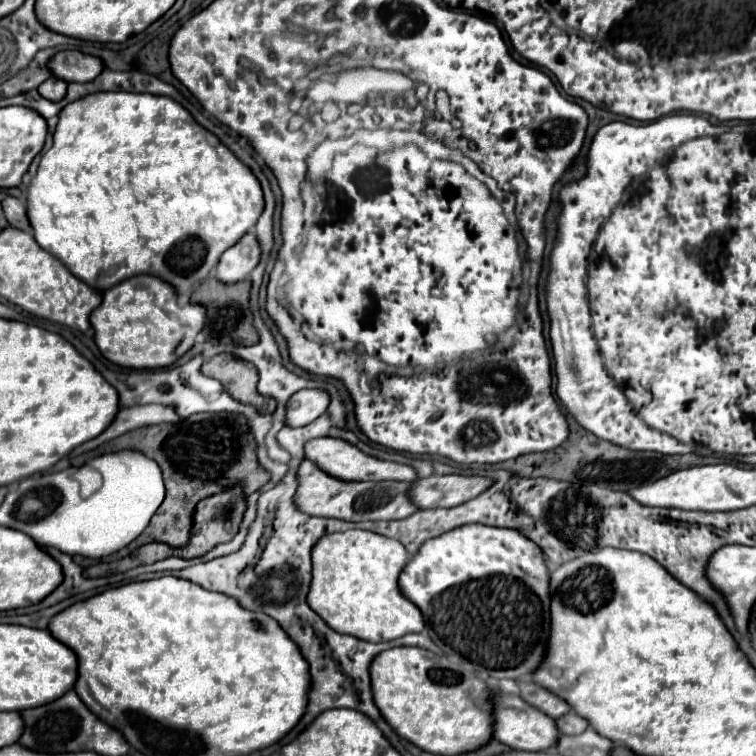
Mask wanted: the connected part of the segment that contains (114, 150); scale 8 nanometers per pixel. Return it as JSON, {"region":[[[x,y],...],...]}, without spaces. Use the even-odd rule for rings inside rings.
{"region":[[[92,93],[88,97],[72,101],[72,105],[66,105],[58,113],[54,145],[42,155],[38,173],[34,175],[28,189],[28,219],[38,245],[58,257],[76,277],[86,281],[86,285],[92,285],[92,289],[96,289],[98,293],[104,293],[106,289],[132,275],[154,275],[172,285],[180,299],[186,299],[208,277],[212,267],[220,261],[220,255],[256,225],[262,209],[264,197],[258,179],[242,161],[234,157],[234,153],[226,145],[218,141],[216,135],[198,125],[194,117],[174,99],[142,93]]]}

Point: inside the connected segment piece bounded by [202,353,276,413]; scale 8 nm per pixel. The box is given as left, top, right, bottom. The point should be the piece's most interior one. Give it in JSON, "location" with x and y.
{"location":[240,377]}

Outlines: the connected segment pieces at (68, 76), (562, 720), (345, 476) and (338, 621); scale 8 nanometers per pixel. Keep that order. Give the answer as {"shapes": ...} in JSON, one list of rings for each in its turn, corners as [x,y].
{"shapes":[[[[60,51],[48,61],[48,69],[66,83],[88,83],[102,73],[104,65],[98,57],[80,51]]],[[[570,711],[564,717],[558,717],[556,719],[556,725],[558,725],[560,733],[564,733],[564,735],[580,735],[588,727],[588,721]]],[[[334,437],[310,439],[308,445],[304,445],[304,459],[316,463],[318,469],[324,469],[324,473],[328,473],[340,481],[414,481],[416,479],[416,471],[412,467],[374,459],[374,457],[362,453],[358,447],[354,447],[342,439],[334,439]]],[[[350,529],[344,533],[328,533],[320,537],[312,549],[312,587],[308,591],[308,605],[322,617],[322,621],[330,629],[372,643],[392,641],[408,633],[420,633],[424,629],[420,609],[406,597],[402,597],[398,587],[398,575],[408,559],[408,551],[404,549],[404,545],[400,545],[400,541],[388,539],[374,531]]]]}

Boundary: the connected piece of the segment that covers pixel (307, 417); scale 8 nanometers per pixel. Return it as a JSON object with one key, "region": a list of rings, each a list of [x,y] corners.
{"region":[[[302,389],[286,403],[286,427],[304,427],[318,419],[328,407],[328,393],[320,389]]]}

